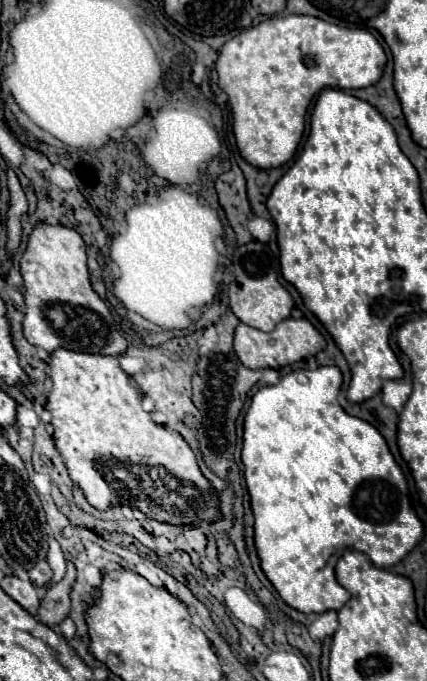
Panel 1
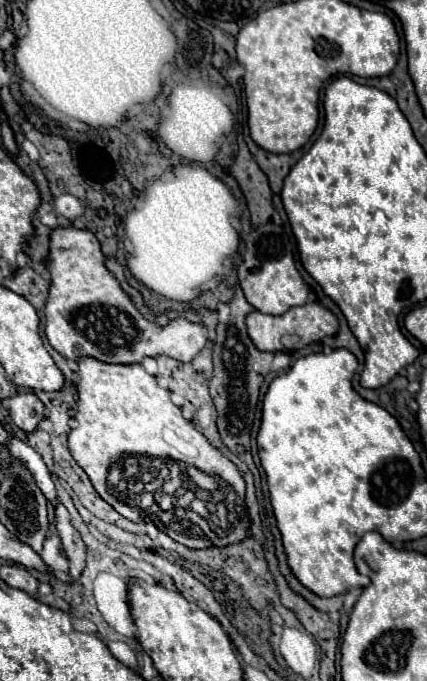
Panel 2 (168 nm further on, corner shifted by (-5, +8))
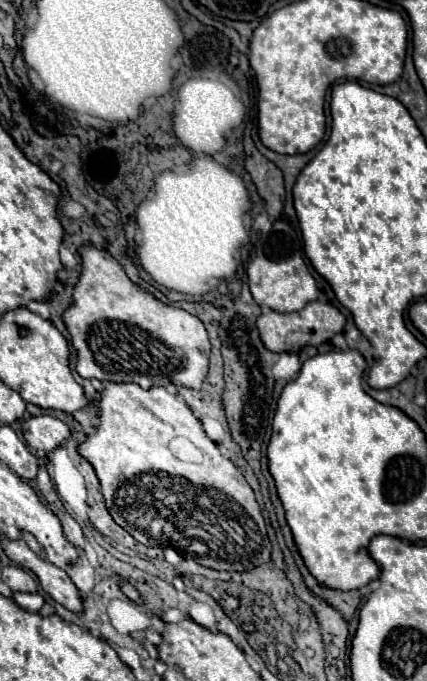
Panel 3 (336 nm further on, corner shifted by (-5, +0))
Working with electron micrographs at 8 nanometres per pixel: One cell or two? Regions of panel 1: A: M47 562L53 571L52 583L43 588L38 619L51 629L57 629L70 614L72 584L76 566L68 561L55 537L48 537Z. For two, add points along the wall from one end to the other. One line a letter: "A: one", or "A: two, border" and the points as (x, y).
A: two, border (67, 560), (64, 576), (59, 581), (52, 583)

